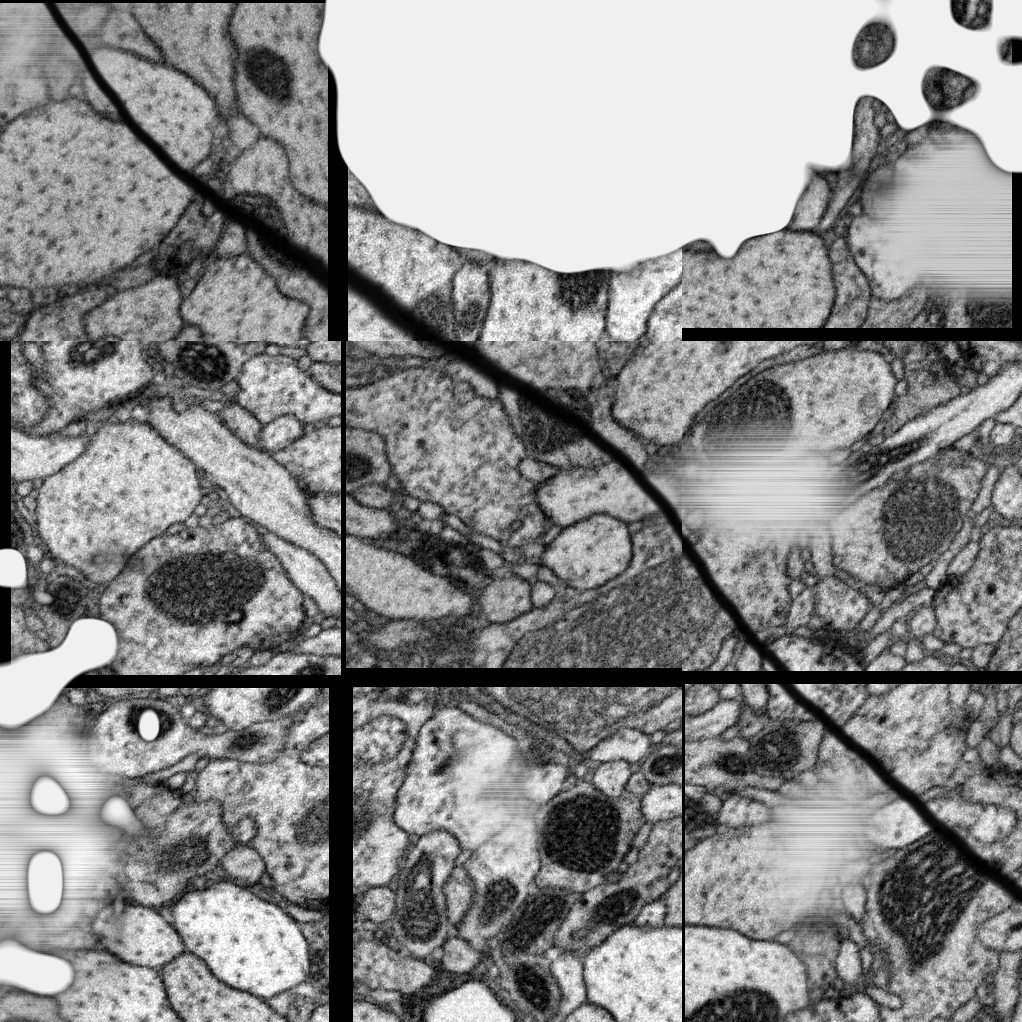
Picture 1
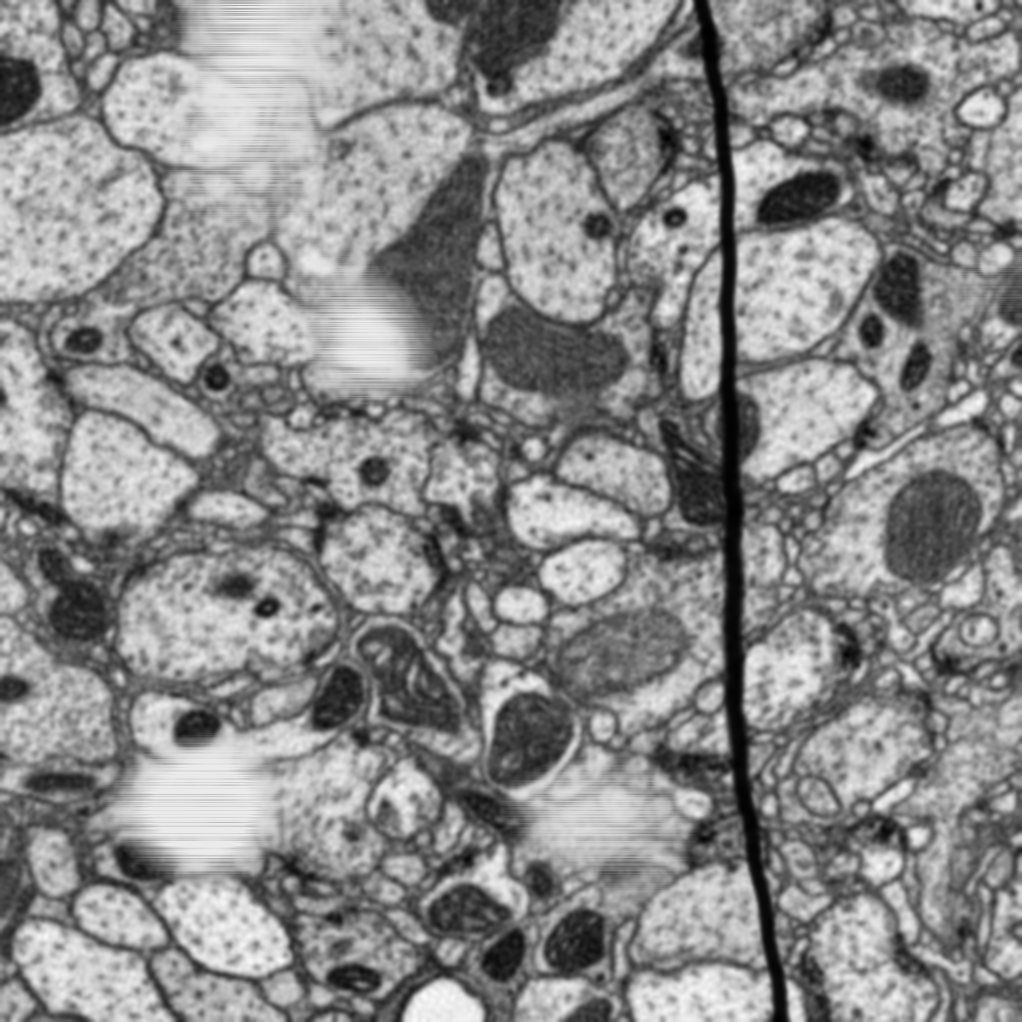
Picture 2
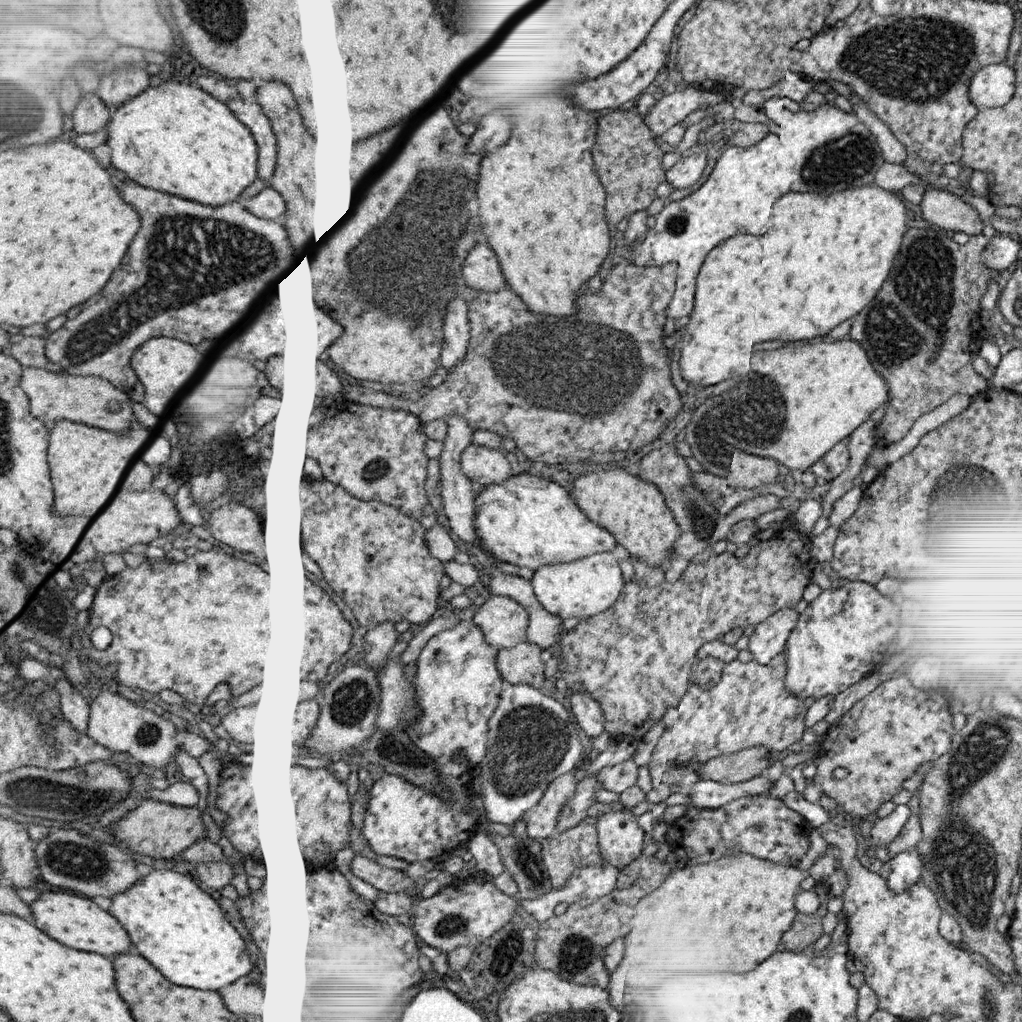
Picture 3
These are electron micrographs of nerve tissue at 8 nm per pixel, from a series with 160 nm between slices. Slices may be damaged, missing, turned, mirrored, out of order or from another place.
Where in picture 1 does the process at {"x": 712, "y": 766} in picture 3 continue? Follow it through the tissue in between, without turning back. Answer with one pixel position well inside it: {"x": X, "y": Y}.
{"x": 784, "y": 749}

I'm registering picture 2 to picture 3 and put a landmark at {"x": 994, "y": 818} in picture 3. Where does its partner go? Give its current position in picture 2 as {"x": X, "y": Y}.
{"x": 964, "y": 834}

